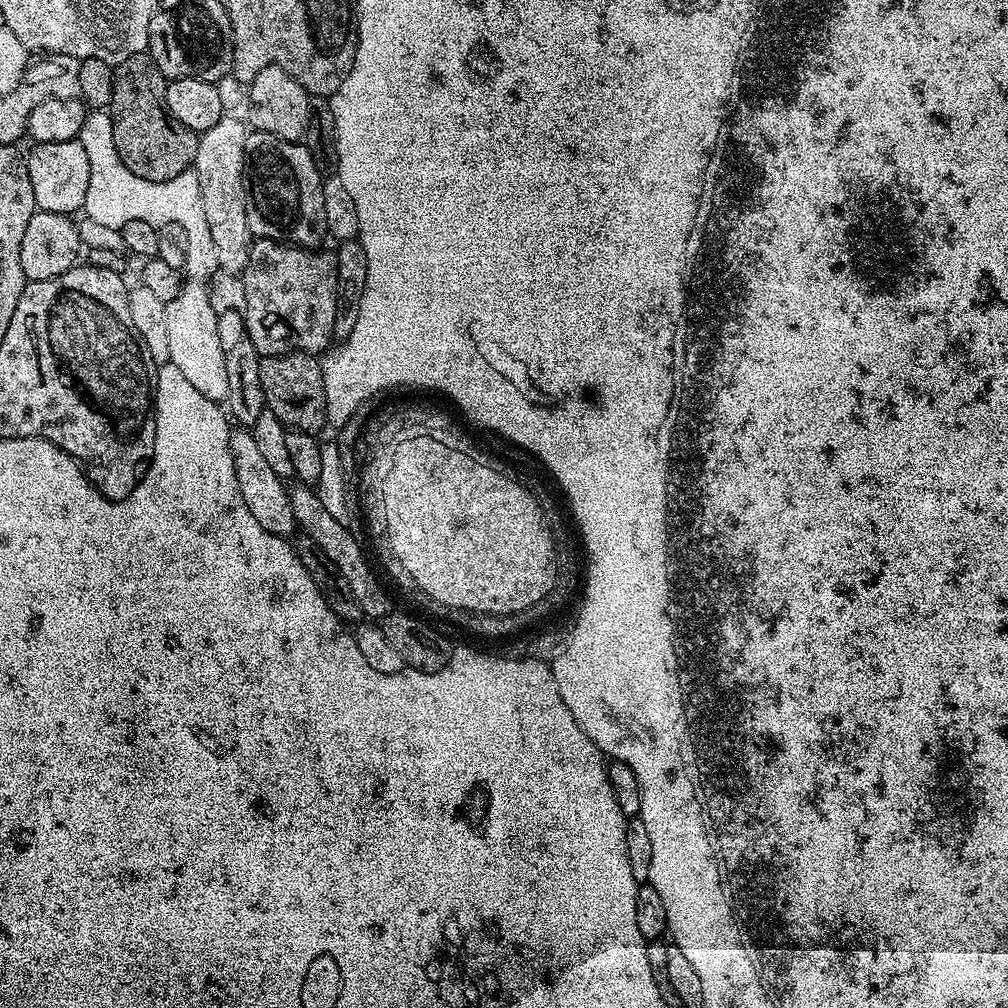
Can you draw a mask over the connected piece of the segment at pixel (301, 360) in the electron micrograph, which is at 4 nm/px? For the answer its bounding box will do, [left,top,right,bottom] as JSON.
[258,352,328,434]

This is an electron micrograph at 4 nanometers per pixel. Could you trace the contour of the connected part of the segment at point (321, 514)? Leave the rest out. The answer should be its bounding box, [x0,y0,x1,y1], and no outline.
[288,483,394,618]

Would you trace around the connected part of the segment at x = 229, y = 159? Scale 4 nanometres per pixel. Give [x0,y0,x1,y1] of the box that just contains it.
[194,114,254,274]

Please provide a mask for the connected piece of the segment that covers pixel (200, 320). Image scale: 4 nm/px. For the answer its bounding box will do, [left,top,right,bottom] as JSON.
[166,236,230,402]

